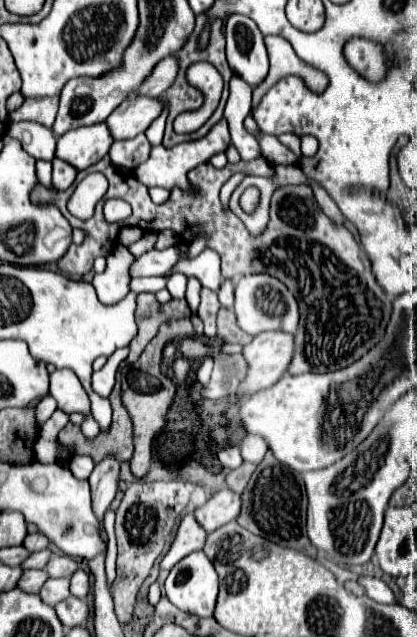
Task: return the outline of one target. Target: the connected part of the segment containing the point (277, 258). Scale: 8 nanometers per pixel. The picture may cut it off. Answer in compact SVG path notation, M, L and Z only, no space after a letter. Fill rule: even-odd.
M109 157L101 159L99 163L95 163L93 167L87 167L85 171L79 171L77 175L77 181L65 189L65 191L57 191L51 195L49 189L45 189L43 185L37 185L31 199L35 203L55 203L59 207L59 211L69 219L71 227L75 229L81 229L85 231L85 239L83 239L83 245L71 245L69 251L59 259L59 269L63 273L69 273L69 275L87 275L91 269L93 269L93 261L95 257L99 255L109 255L117 242L117 237L122 226L125 225L139 225L143 231L163 231L163 229L171 229L175 231L181 239L189 239L189 243L203 235L205 237L205 245L213 251L219 253L221 257L221 275L225 279L233 279L233 277L243 277L243 275L249 275L249 273L267 273L267 275L275 275L275 279L281 279L281 283L285 283L285 287L289 287L289 291L293 291L293 297L297 299L297 305L299 305L299 327L297 327L297 333L295 333L295 355L289 363L289 373L291 375L299 375L299 373L327 373L327 371L335 371L335 369L343 369L347 365L351 365L353 361L357 361L361 355L365 355L365 351L369 351L385 333L385 327L387 327L387 321L389 321L389 315L391 315L391 301L385 297L383 289L377 285L373 273L371 273L371 265L369 265L369 259L367 255L363 253L363 249L355 243L353 235L343 227L343 225L337 225L333 223L319 207L317 207L317 201L315 201L315 195L313 195L313 189L311 187L303 187L303 185L289 185L289 187L279 187L275 193L273 193L273 199L271 199L271 207L269 207L269 227L253 237L249 235L247 227L241 223L241 219L237 215L233 215L231 211L223 209L223 203L219 199L219 189L221 185L231 177L231 171L235 173L245 173L245 175L261 175L261 177L269 177L273 175L273 165L265 159L265 157L257 157L253 161L239 161L235 165L227 163L223 169L215 169L213 165L199 165L195 167L193 171L189 171L189 181L197 187L197 193L183 193L179 187L173 187L171 189L171 197L163 203L163 205L155 205L147 193L147 187L142 183L137 183L135 177L127 177L127 175L121 175L119 171L115 171L113 163ZM91 171L101 171L105 173L107 181L109 181L109 189L107 189L107 195L97 203L95 207L95 215L87 221L81 221L77 217L73 217L69 211L67 211L67 201L73 193L73 189L77 187L77 181L81 181L87 173ZM109 197L119 197L123 201L127 201L133 209L131 217L125 219L125 221L119 221L119 224L109 224L103 217L103 203L105 199Z

